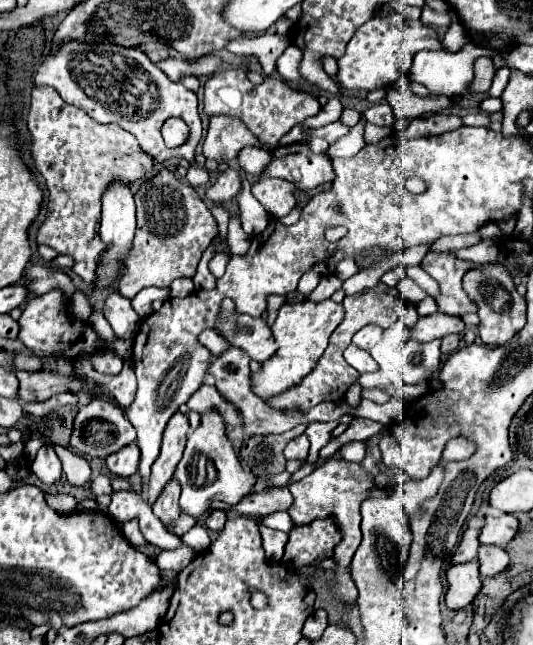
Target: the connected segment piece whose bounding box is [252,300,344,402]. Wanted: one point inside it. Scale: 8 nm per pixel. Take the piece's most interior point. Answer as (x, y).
(301, 330)

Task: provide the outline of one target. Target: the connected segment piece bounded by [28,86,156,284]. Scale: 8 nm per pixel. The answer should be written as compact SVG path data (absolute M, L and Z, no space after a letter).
M34 86L28 110L28 130L32 134L32 156L48 188L48 214L38 230L38 244L48 244L60 254L74 258L74 272L86 282L96 280L96 256L106 244L98 236L100 196L108 182L120 178L132 184L138 178L154 174L156 166L146 156L136 138L118 124L102 126L84 110L66 104L54 88Z

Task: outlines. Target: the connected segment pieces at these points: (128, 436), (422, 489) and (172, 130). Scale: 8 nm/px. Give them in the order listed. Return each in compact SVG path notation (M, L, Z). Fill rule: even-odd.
M94 398L90 404L80 406L80 412L74 420L74 432L72 432L70 444L76 452L80 452L84 456L106 458L110 454L116 454L124 446L132 444L134 440L136 440L136 430L130 424L130 420L126 418L126 414L116 404L112 404L104 398Z
M434 468L432 474L428 478L424 478L424 480L418 480L418 482L416 480L408 480L408 482L404 482L402 484L402 488L404 488L402 506L404 506L406 516L418 514L420 512L420 504L436 494L440 482L442 482L442 468Z
M168 118L162 126L162 138L168 148L182 146L188 140L188 126L180 118Z

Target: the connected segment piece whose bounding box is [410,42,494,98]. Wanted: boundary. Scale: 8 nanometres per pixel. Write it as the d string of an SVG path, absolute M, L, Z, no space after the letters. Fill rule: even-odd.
M470 42L470 52L418 52L414 56L414 64L410 70L410 80L420 82L422 86L426 86L430 90L430 94L436 96L448 96L448 98L456 98L456 96L464 96L468 94L468 88L474 80L474 62L476 58L482 56L492 56L494 48L486 48L486 46L478 46L474 42Z

